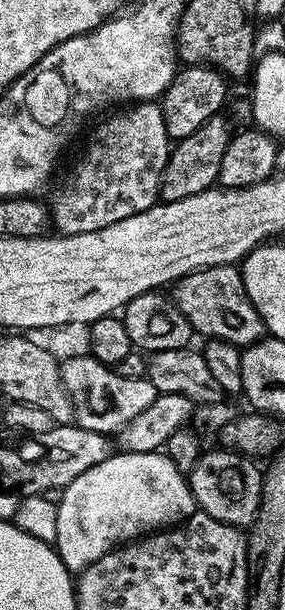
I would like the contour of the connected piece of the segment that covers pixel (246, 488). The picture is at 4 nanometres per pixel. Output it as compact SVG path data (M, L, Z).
M229 448L210 450L199 453L198 459L190 469L188 481L194 493L197 509L203 514L212 516L212 520L220 520L229 526L249 528L260 504L262 495L263 471L253 457Z

